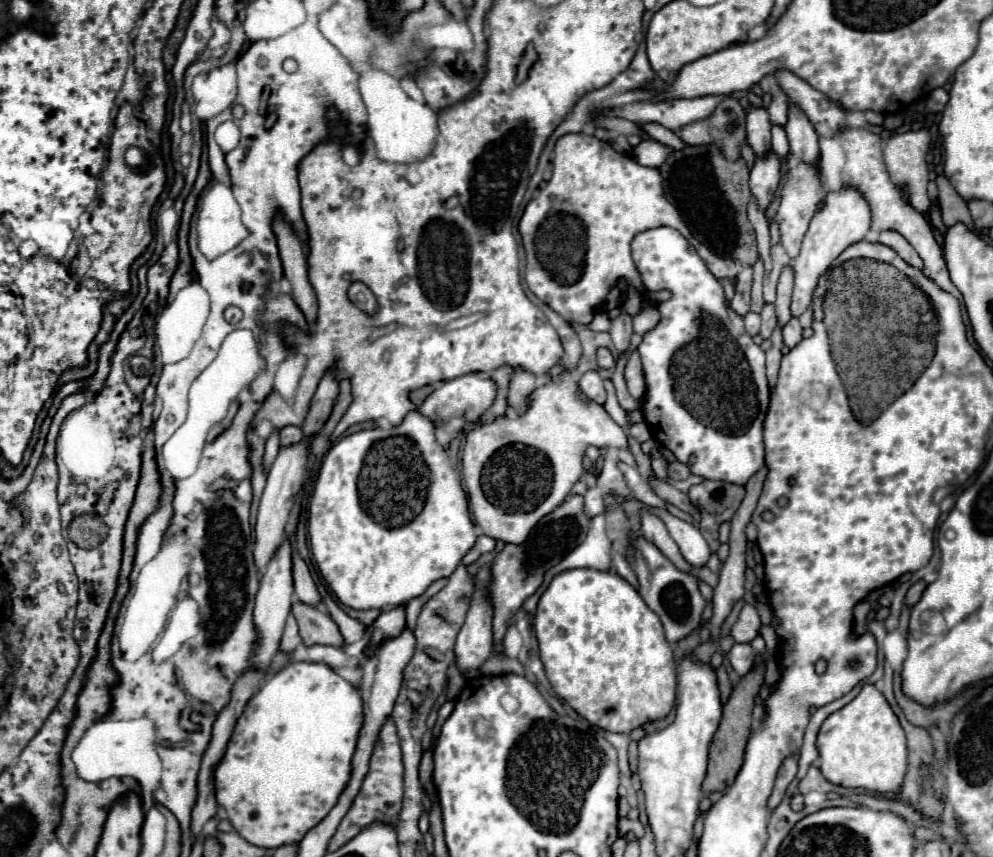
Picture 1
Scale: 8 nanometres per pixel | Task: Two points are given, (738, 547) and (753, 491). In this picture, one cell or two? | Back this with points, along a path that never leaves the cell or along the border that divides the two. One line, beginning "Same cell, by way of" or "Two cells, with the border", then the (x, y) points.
Same cell, by way of (738, 538)

